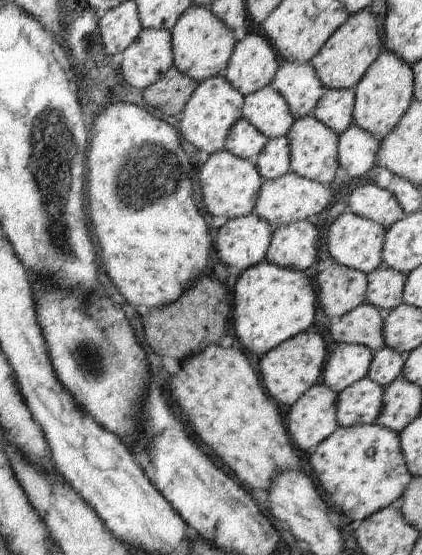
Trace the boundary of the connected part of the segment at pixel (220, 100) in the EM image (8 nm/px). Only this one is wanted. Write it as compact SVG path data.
M222 73L198 82L183 111L178 115L181 135L189 143L195 145L199 151L205 151L209 155L221 151L225 147L227 133L236 121L243 118L243 104L244 95L231 87L231 84L224 78Z

